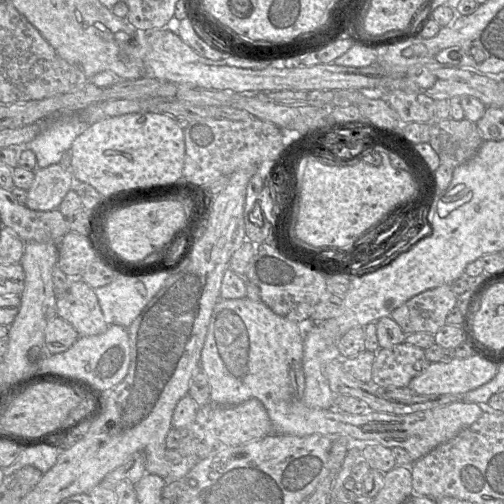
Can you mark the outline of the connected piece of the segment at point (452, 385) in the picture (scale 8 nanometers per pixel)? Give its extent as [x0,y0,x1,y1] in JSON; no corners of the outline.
[408,354,498,395]

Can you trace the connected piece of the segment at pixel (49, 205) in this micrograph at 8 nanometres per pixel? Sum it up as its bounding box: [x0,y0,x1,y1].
[25,164,73,211]

